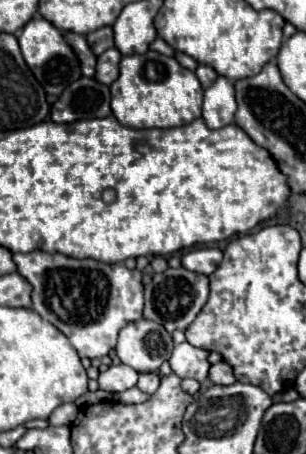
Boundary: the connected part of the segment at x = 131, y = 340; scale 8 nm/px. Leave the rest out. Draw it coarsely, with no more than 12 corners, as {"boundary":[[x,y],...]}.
{"boundary":[[151,320],[119,332],[119,360],[155,372],[173,352],[171,334]]}

